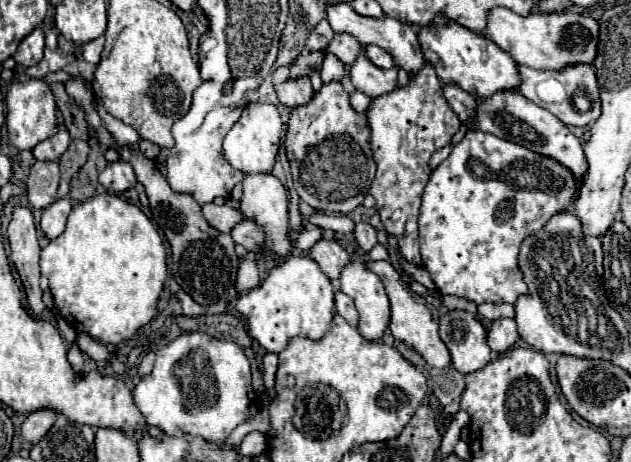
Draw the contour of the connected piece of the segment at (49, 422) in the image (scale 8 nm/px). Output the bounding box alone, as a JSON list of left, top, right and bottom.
[22,409,56,443]

